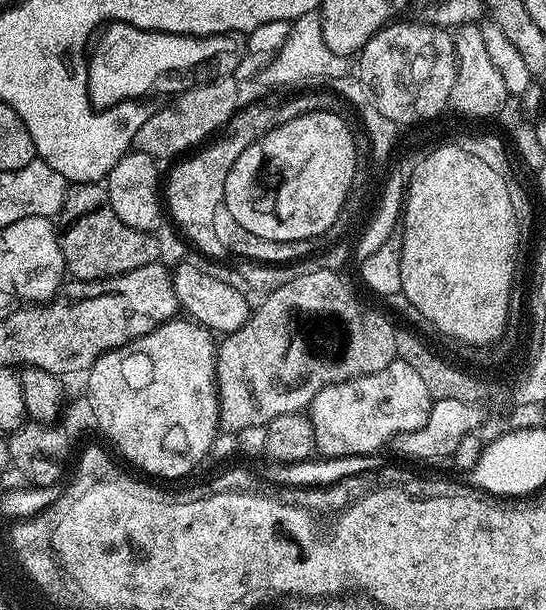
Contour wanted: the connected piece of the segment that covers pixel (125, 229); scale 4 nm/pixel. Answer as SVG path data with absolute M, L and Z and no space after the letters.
M101 205L86 215L81 215L66 231L60 232L61 252L66 272L73 279L108 279L111 275L122 275L131 269L158 262L161 243L156 234L140 231L123 221L108 205Z

